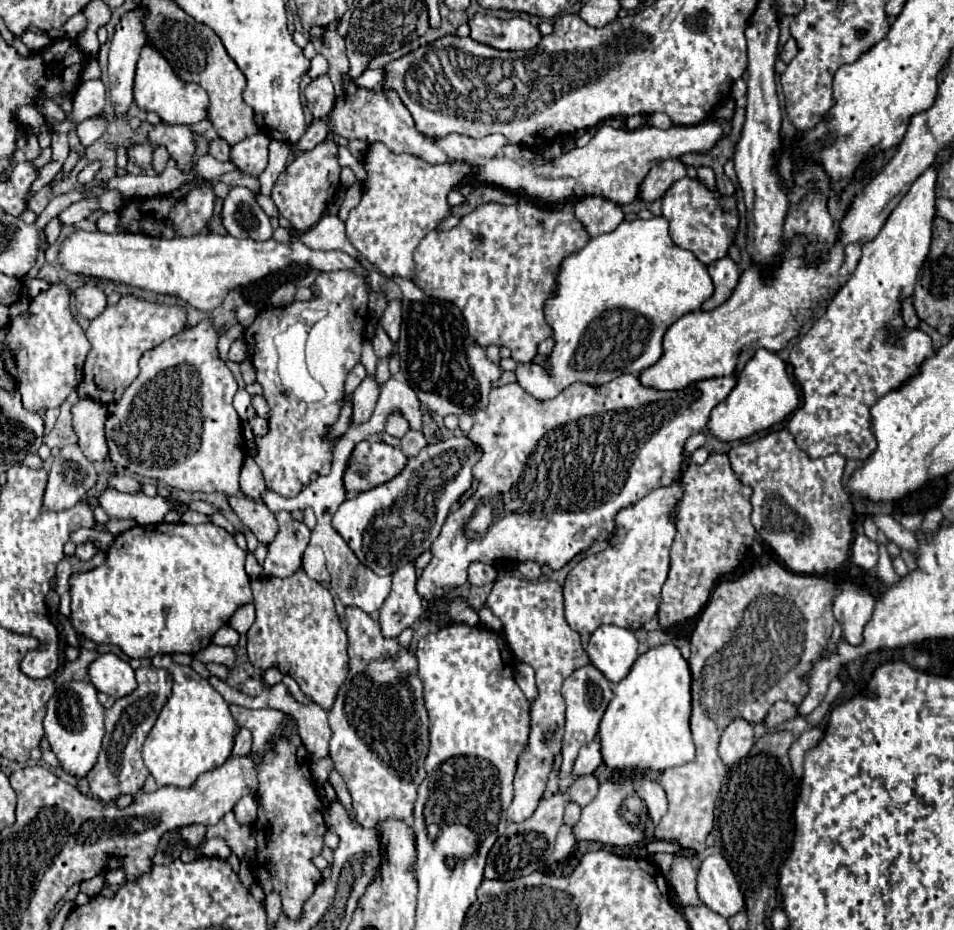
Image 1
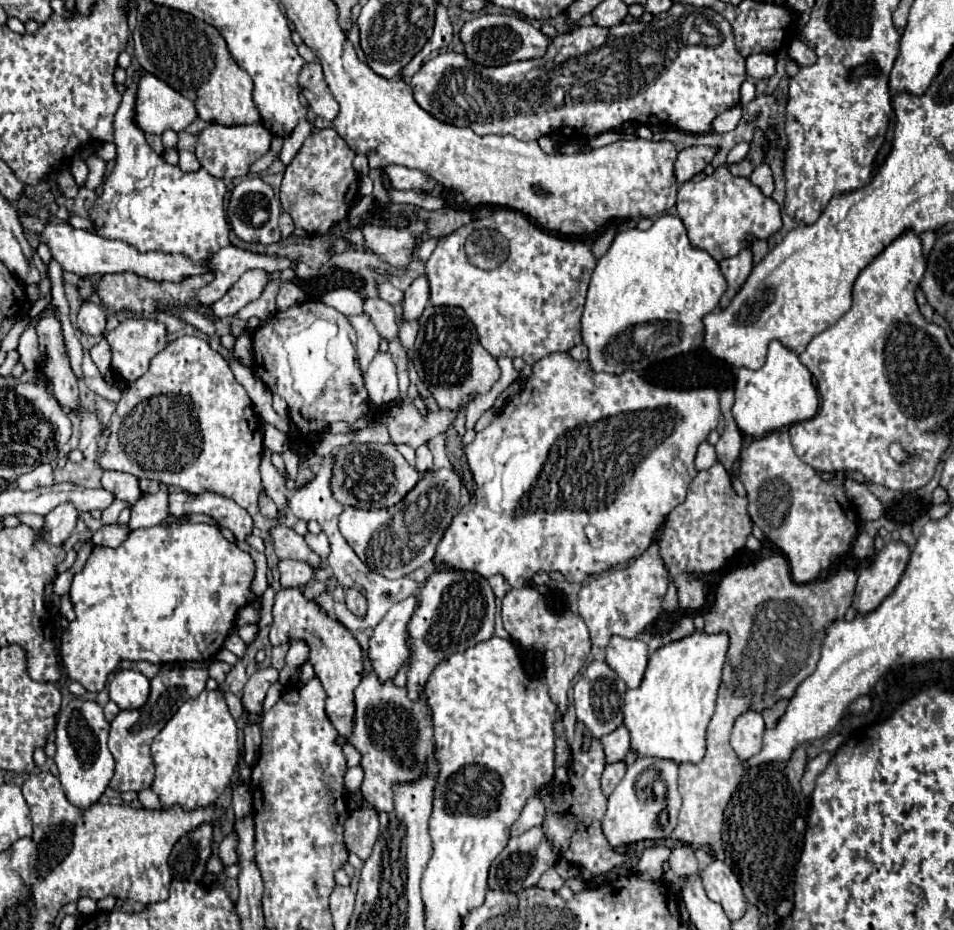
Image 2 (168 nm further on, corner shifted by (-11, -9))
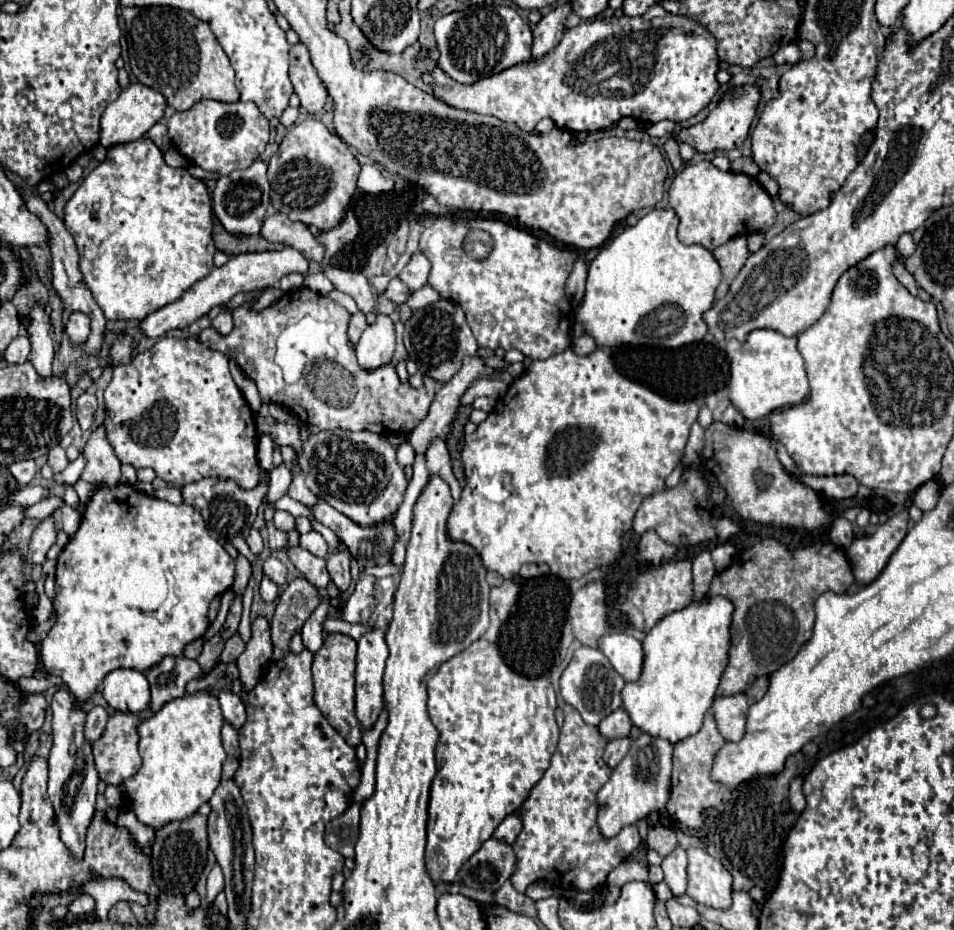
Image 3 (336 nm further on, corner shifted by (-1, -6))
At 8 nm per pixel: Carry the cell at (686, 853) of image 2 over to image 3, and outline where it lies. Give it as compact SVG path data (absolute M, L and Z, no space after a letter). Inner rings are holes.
M657 824L653 828L649 828L649 834L647 834L647 846L651 850L657 850L659 856L667 856L677 844L677 836L675 836L675 830L671 826L663 826L663 824Z

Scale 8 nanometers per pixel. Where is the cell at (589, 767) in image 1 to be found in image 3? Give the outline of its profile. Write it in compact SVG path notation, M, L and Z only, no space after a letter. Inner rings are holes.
M617 708L613 714L609 714L607 718L601 720L599 724L599 730L605 738L613 740L613 738L623 738L623 736L629 736L629 730L631 730L631 722L629 722L629 714L625 714L625 708Z

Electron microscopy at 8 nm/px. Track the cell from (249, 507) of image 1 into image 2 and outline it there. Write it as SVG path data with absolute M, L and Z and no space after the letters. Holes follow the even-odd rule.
M275 525L269 529L269 535L279 559L299 559L309 561L313 567L319 567L319 557L307 547L305 539L297 535L291 527Z

